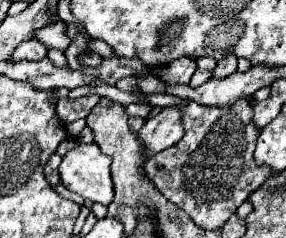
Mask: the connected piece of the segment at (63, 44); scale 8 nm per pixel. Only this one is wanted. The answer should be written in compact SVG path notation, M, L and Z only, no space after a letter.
M57 21L49 27L43 27L39 31L35 31L33 35L37 41L41 41L47 49L59 49L59 51L67 51L71 45L71 39L67 35L67 25L63 21Z

